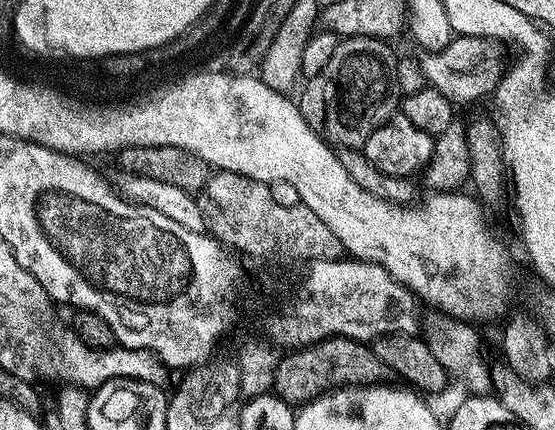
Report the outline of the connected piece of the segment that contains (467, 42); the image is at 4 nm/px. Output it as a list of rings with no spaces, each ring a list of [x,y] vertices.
[[[457,35],[449,39],[442,49],[421,53],[418,61],[425,81],[438,88],[447,99],[458,106],[493,93],[500,82],[504,66],[500,64],[499,54],[490,46],[491,41],[487,38]]]

